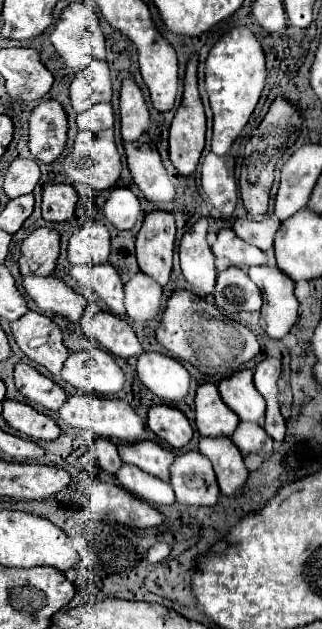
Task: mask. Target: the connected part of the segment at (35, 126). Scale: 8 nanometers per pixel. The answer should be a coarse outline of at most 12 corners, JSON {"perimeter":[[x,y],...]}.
{"perimeter":[[43,99],[29,117],[29,149],[53,163],[67,147],[61,103]]}

